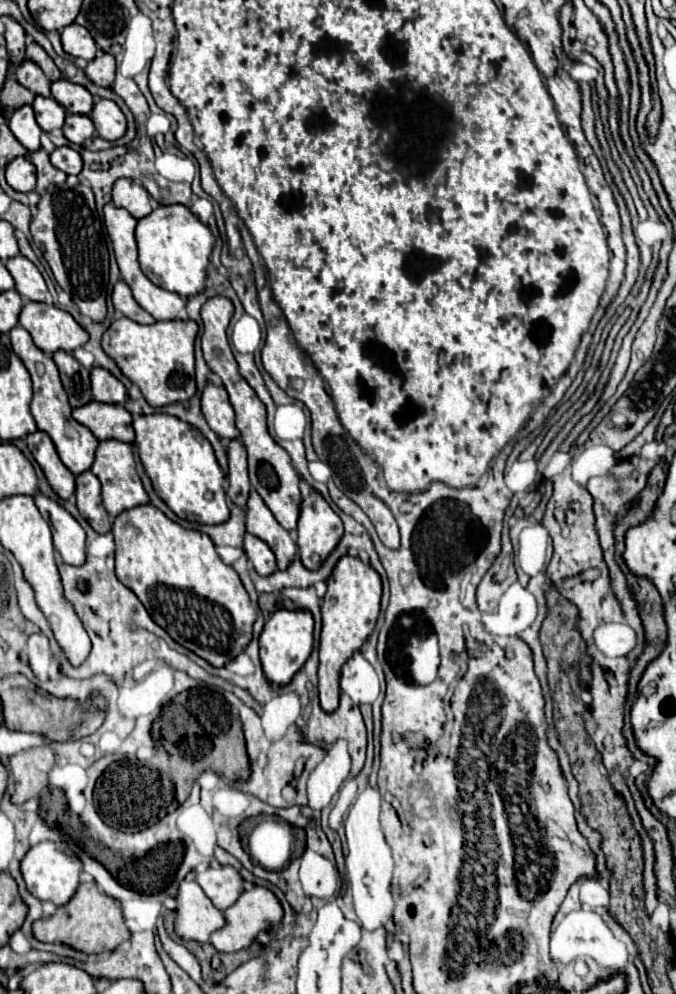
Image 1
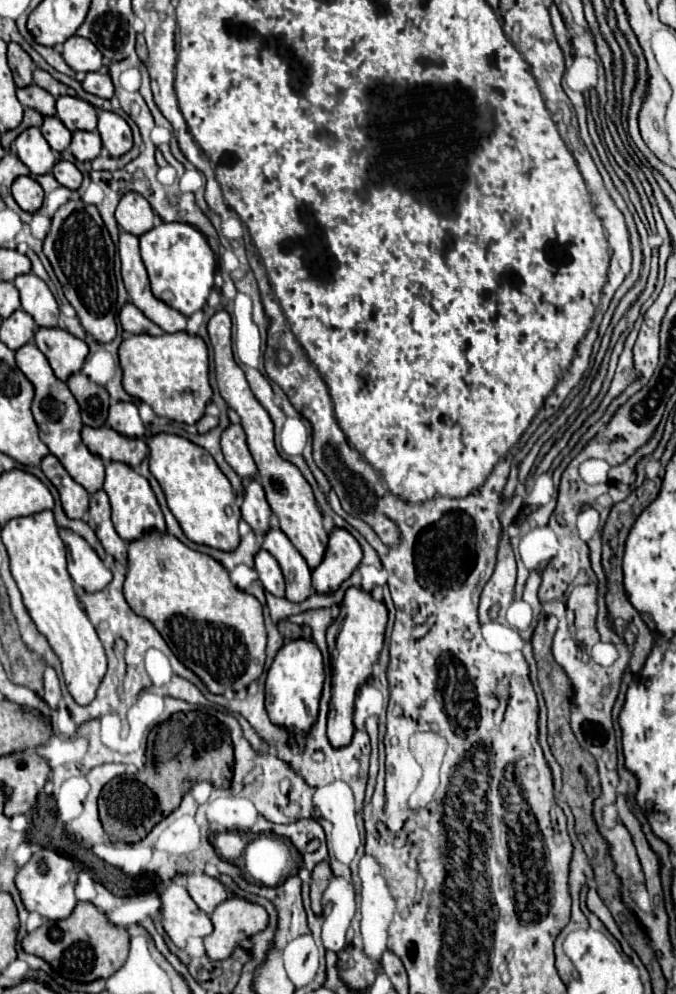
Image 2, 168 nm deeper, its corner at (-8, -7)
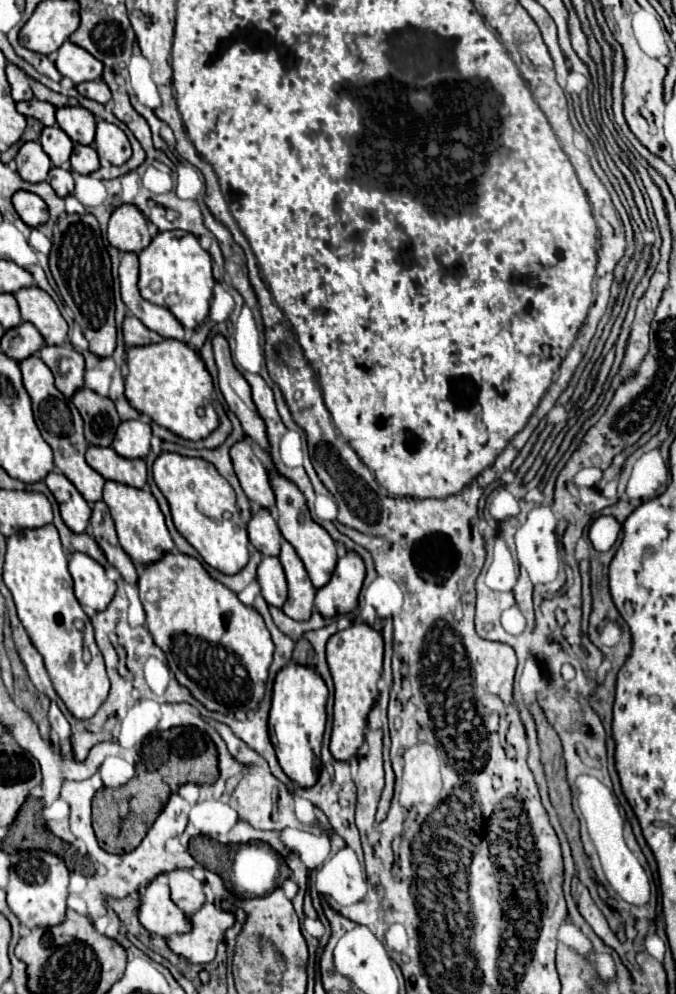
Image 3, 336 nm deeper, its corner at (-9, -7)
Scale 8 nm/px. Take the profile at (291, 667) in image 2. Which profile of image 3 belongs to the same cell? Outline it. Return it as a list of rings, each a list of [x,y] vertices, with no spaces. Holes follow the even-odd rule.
[[[290,662],[280,674],[276,674],[270,710],[270,738],[284,774],[302,788],[314,786],[322,770],[320,746],[326,726],[326,700],[328,688],[316,670]]]

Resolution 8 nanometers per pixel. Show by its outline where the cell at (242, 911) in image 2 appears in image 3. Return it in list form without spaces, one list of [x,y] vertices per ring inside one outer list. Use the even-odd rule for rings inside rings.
[[[206,902],[206,904],[204,904],[202,908],[198,908],[194,914],[188,914],[188,922],[190,922],[192,930],[190,930],[190,932],[184,932],[184,934],[172,934],[172,936],[168,936],[168,938],[166,938],[168,948],[170,948],[174,954],[186,958],[186,960],[192,962],[192,964],[208,964],[208,962],[212,962],[212,958],[216,956],[216,946],[218,946],[218,942],[224,940],[226,928],[230,928],[230,926],[234,924],[234,916],[232,916],[230,912],[224,912],[224,910],[216,908],[216,906],[210,904],[210,902]]]

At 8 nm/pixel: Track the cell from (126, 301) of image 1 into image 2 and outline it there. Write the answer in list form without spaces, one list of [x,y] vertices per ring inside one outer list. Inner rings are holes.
[[[127,302],[121,312],[119,312],[119,320],[123,330],[131,332],[131,334],[151,334],[151,336],[161,336],[163,330],[151,322],[133,302]]]

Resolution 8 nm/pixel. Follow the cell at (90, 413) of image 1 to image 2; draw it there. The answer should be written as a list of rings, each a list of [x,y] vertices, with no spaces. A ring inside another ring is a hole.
[[[83,426],[81,438],[83,438],[85,446],[93,454],[101,456],[105,462],[117,460],[117,462],[125,462],[133,468],[137,468],[149,452],[147,444],[141,438],[123,436],[115,430],[111,430],[109,426],[101,426],[101,428]]]

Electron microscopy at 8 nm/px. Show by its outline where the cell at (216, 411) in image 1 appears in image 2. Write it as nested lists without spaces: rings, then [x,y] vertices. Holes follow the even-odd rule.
[[[229,424],[223,430],[221,448],[223,448],[223,456],[227,458],[229,466],[239,474],[239,478],[247,480],[247,478],[255,476],[257,468],[255,468],[255,462],[251,458],[249,448],[247,448],[245,432],[243,432],[241,424]]]

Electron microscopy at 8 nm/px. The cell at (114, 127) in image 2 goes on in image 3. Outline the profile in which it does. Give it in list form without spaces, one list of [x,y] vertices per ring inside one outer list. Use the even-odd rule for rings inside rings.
[[[100,120],[96,126],[96,138],[92,146],[100,158],[106,158],[114,166],[122,166],[132,154],[126,134],[118,126],[104,120]]]

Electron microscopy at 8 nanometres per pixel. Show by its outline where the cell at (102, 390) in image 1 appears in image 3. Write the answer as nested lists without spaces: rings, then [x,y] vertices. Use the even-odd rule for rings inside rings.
[[[128,420],[118,426],[116,442],[112,444],[112,448],[122,458],[144,460],[150,452],[150,436],[152,436],[152,432],[150,432],[148,424],[144,424],[140,420]]]

